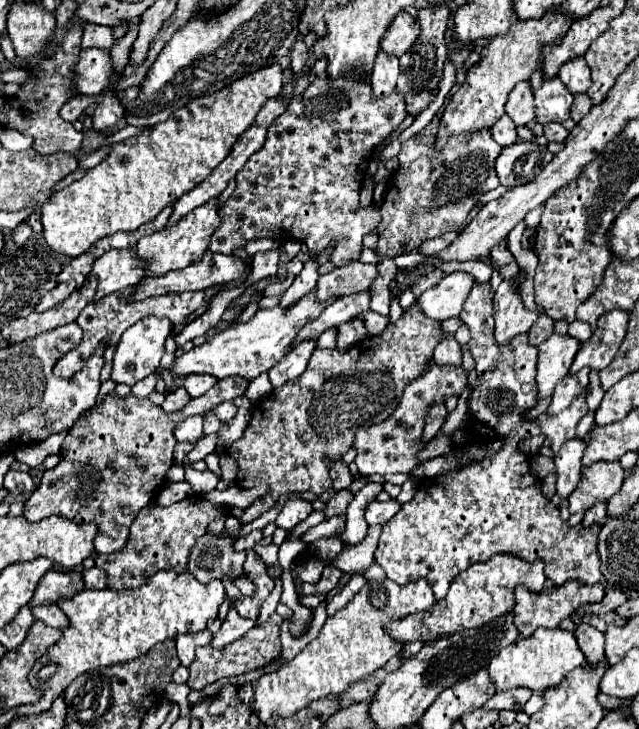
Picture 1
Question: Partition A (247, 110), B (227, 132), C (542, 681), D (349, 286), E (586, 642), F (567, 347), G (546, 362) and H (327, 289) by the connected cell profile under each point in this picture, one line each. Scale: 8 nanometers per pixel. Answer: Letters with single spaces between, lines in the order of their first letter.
A B
C
D H
E
F G

